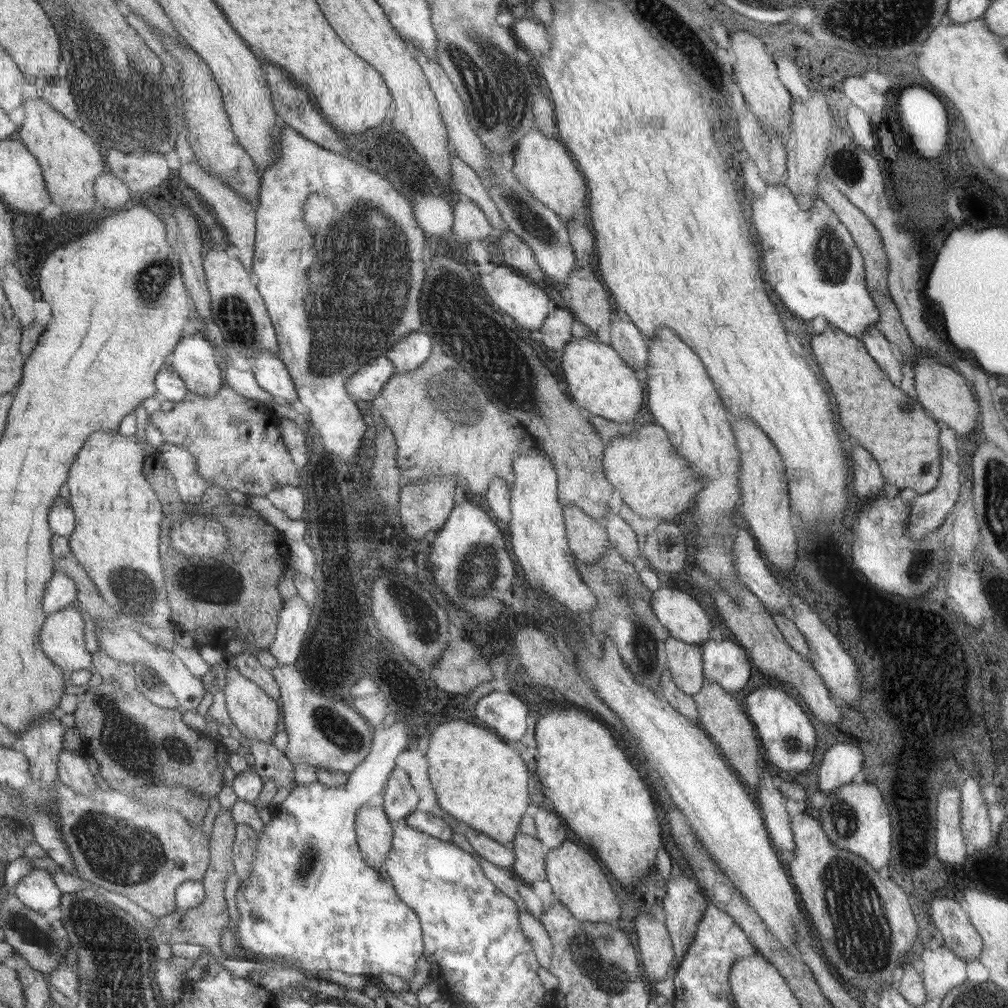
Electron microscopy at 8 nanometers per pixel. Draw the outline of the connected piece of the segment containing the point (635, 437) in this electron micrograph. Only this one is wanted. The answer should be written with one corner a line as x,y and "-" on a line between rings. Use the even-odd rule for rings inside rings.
591,414
591,424
603,438
611,438
611,444
605,450
603,462
607,480
621,492
625,504
645,520
663,520
673,522
681,512
695,508
697,498
703,488
709,484
705,476
701,476
695,466
679,454
673,446
669,432
661,424
645,424
637,430
635,422
619,424
607,420
603,416

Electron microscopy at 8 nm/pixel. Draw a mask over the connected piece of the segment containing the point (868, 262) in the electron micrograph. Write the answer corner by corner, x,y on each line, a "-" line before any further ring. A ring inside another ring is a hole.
819,176
819,184
817,184
817,192
819,192
819,198
831,206
831,210
837,214
839,222
843,222
843,226
847,226
849,234
853,236
859,252
863,254
863,260
865,260
865,284
867,284
867,290
877,290
885,296
889,296
889,286
887,286
887,266
889,266
889,260
887,260
887,254
885,254
885,246
883,246
883,240
879,236
879,230
871,224
871,220
857,208
853,206
833,184
827,182
825,176

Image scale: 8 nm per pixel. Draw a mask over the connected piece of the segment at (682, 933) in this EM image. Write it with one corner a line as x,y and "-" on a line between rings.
677,872
675,878
677,880
667,880
667,898
663,900
663,910
667,912
665,922
673,936
675,954
681,964
697,940
699,924
707,914
709,900
703,894
703,888
699,888
697,880
685,878
681,872

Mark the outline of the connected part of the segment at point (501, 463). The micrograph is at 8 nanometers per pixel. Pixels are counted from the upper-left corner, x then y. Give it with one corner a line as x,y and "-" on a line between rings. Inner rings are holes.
435,346
433,356
417,370
395,374
391,382
383,388
379,398
373,402
373,410
381,412
383,422
393,430
397,438
397,466
401,468
401,488
409,484
417,484
421,480
427,480
431,476
449,476
449,474
461,474
463,486
469,494
477,498
487,498
489,488
493,486
495,478
505,478
509,486
517,482
515,478
515,460
519,456
529,454
539,446
535,436
527,430
527,426
515,418
511,412
505,414
491,402
483,386
475,384
475,378
463,370
461,362
455,362
451,356
445,354
441,346

